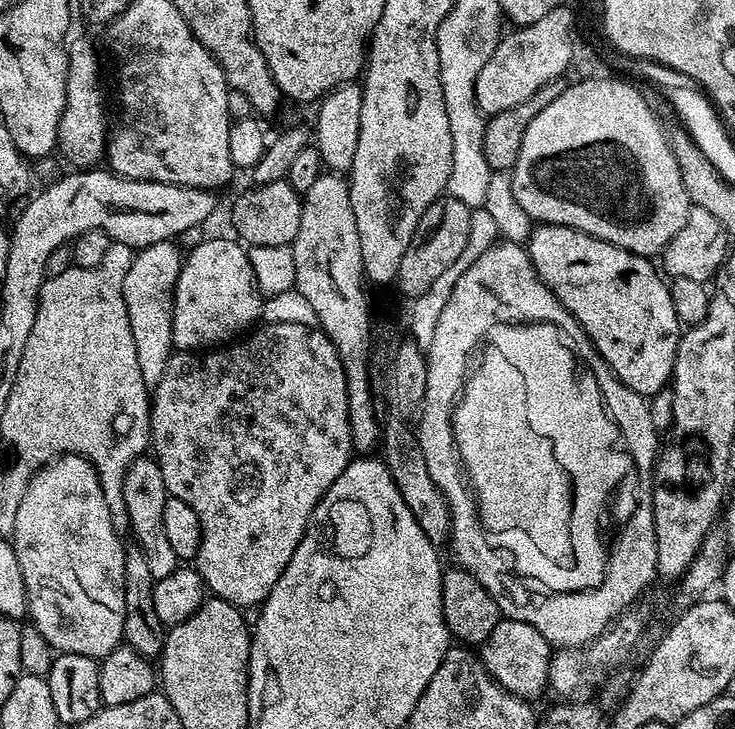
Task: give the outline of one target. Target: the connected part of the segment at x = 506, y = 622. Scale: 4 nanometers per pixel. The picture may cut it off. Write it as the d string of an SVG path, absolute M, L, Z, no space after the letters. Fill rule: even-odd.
M502 618L494 630L482 643L478 655L483 660L486 670L504 687L506 691L532 702L548 688L548 671L554 655L551 644L526 622Z

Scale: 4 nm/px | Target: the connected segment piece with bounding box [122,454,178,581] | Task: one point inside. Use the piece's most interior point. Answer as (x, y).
(145, 492)

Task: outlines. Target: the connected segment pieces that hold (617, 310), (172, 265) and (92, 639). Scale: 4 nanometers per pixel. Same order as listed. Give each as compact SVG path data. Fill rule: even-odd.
M557 224L533 227L526 247L538 278L542 278L542 282L556 295L558 302L562 302L562 306L570 310L574 318L578 318L592 347L625 386L645 398L651 398L663 388L669 387L682 325L674 310L671 287L658 268L656 273L649 257L627 252L605 240Z
M167 240L158 242L154 246L139 249L130 262L130 270L126 270L126 278L122 282L122 298L126 302L126 314L130 318L130 334L134 334L134 354L138 354L138 370L142 370L145 384L154 386L166 374L166 362L174 355L172 339L174 338L174 318L172 317L172 303L174 290L178 282L178 274L184 265L182 248L179 243Z
M58 456L55 460L38 469L28 483L26 494L22 496L22 506L18 506L18 518L14 518L14 530L10 537L14 550L18 554L18 566L22 566L22 582L26 582L28 595L28 616L36 623L40 636L56 648L57 653L86 654L103 658L111 654L115 648L121 647L124 639L124 623L126 622L126 594L124 593L124 545L121 533L117 532L112 515L106 502L106 494L100 485L100 476L95 466L81 456Z

